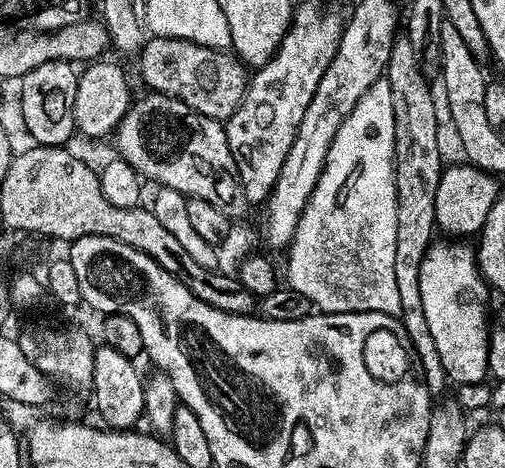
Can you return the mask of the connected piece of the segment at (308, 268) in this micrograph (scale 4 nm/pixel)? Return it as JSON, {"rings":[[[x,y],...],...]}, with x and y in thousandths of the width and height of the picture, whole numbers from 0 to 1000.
{"rings":[[[754,167],[737,182],[723,201],[703,222],[703,231],[689,244],[679,256],[679,265],[665,282],[665,291],[657,295],[653,318],[648,325],[646,344],[640,350],[638,370],[632,376],[632,385],[624,393],[624,402],[616,410],[616,419],[608,427],[606,444],[598,453],[598,462],[592,466],[592,479],[584,487],[582,511],[574,517],[570,528],[570,541],[574,549],[566,556],[566,590],[570,596],[570,611],[580,622],[590,622],[604,637],[616,641],[624,660],[642,667],[750,667],[752,671],[768,671],[770,675],[788,675],[794,669],[796,656],[792,654],[792,628],[784,613],[784,583],[782,583],[782,553],[784,553],[784,389],[780,387],[780,237],[776,235],[776,192],[768,184],[768,175],[762,167]]]}

